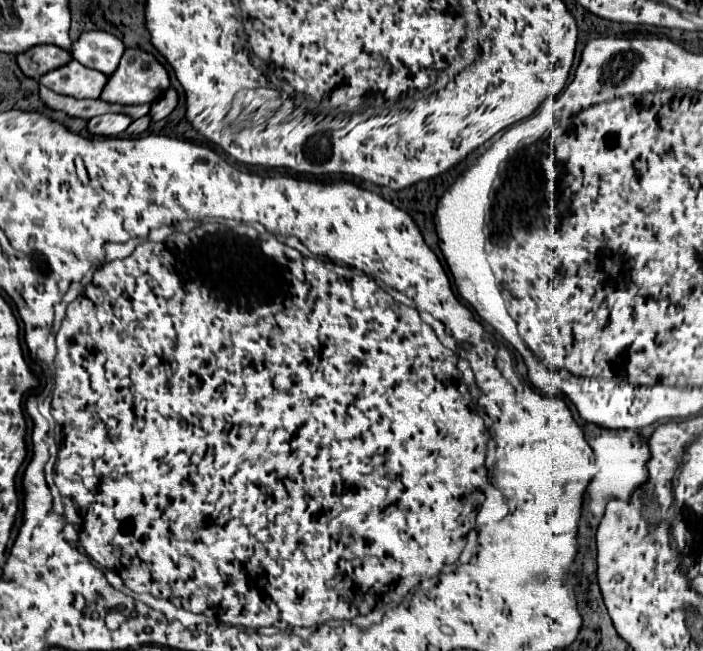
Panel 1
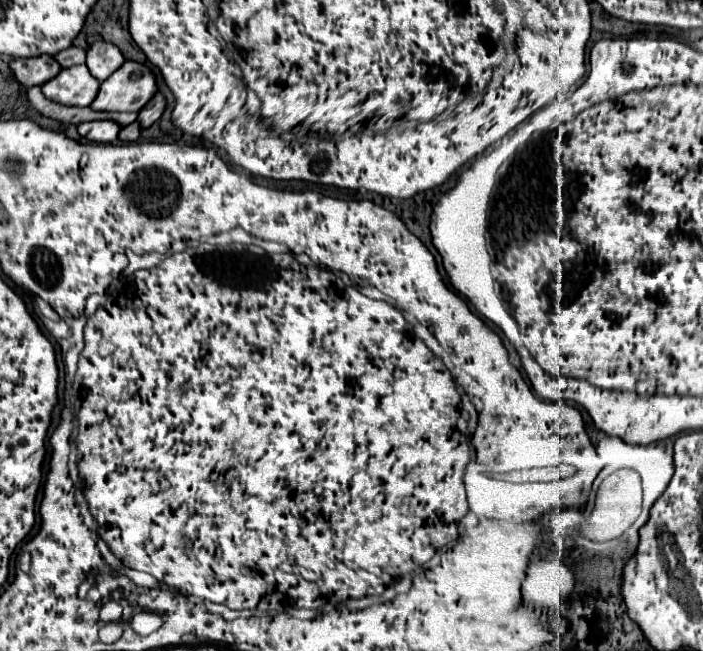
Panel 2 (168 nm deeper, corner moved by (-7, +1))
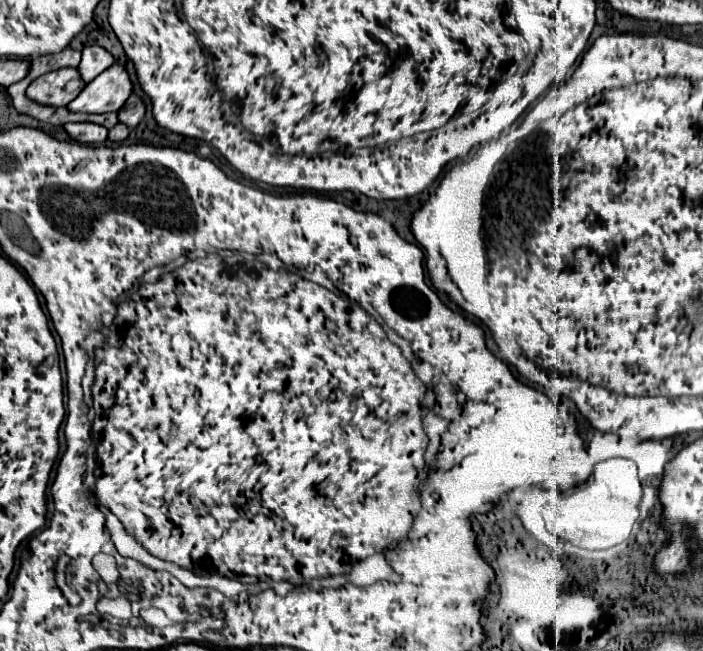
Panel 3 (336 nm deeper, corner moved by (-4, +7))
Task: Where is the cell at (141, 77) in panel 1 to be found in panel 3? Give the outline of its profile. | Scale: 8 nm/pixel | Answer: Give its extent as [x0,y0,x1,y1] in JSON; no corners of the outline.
[68,63,134,113]

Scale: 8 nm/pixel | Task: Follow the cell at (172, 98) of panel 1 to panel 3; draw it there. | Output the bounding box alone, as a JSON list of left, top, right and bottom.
[118,95,146,129]

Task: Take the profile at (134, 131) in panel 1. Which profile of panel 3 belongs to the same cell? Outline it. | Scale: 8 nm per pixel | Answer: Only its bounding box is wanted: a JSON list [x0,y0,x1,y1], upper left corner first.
[108,123,130,143]

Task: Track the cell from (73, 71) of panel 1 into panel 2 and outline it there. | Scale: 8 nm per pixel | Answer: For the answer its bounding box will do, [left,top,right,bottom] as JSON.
[41,65,99,107]

